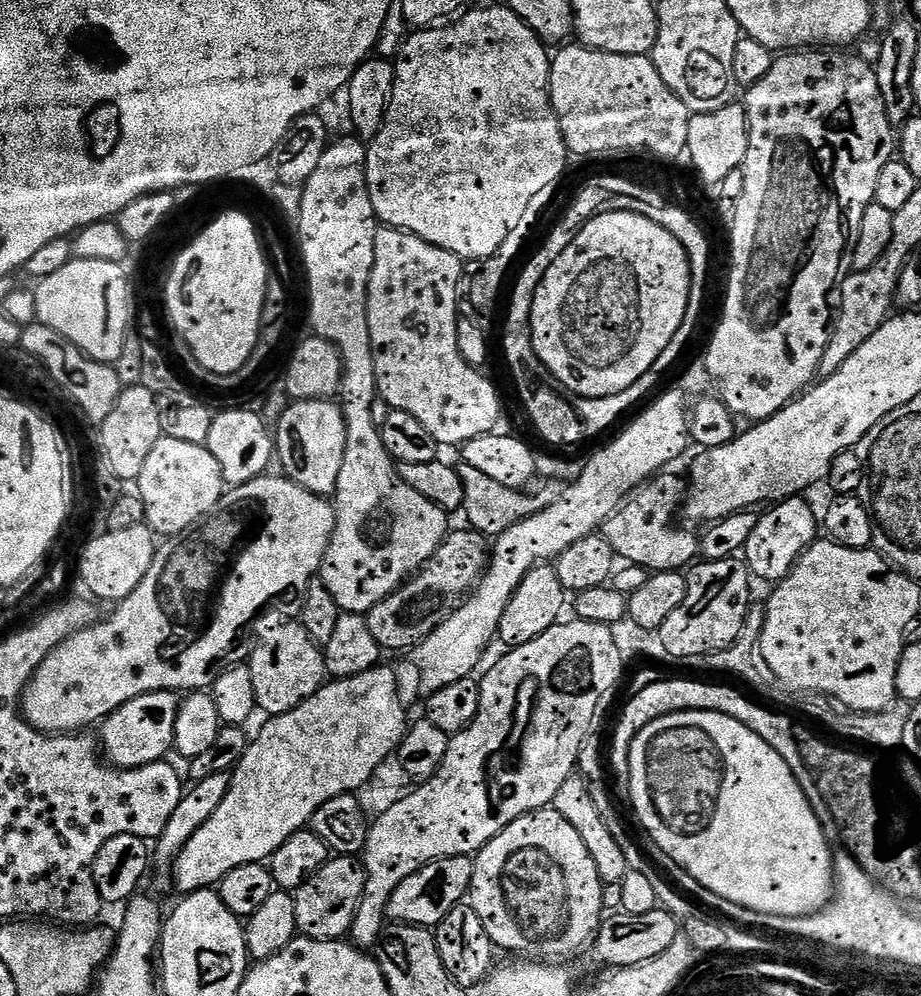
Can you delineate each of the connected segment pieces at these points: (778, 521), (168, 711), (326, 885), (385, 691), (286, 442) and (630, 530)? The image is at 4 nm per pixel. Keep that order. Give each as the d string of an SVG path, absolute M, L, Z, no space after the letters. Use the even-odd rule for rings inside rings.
M789 497L765 511L755 527L744 551L749 571L760 581L777 584L792 572L793 566L803 556L805 549L815 543L820 532L818 514L804 500L805 497Z
M147 692L123 704L117 712L111 712L99 729L107 763L123 770L163 761L167 757L164 755L173 751L176 742L174 726L178 722L180 701L181 697L175 692Z
M333 855L301 888L295 889L296 927L300 936L308 936L311 940L338 940L347 937L352 930L356 917L356 907L364 896L364 869L359 859L351 856Z
M384 667L371 668L369 672L363 672L354 678L333 679L331 682L321 686L313 696L303 700L294 710L290 710L281 716L265 719L264 729L257 736L253 735L251 737L246 754L235 765L236 772L231 773L230 790L226 794L226 798L222 798L222 806L218 806L218 810L214 810L214 814L210 814L210 818L206 818L206 822L192 835L190 842L186 842L186 846L181 850L180 855L176 857L176 863L171 865L170 872L172 872L173 878L176 879L177 886L181 888L181 893L197 892L200 888L212 888L219 885L221 878L226 874L230 874L230 870L235 870L237 866L264 864L271 861L272 855L278 850L278 846L282 846L282 842L286 842L286 838L290 838L296 832L307 829L312 816L326 802L330 802L330 798L338 798L345 794L356 794L375 777L378 766L382 766L395 753L396 749L404 741L404 733L410 727L408 712L404 709L403 702L400 701L399 690L396 689L396 672L392 668Z
M332 398L297 400L289 403L278 419L280 425L274 428L274 452L278 464L280 460L284 467L281 468L283 475L314 494L331 497L342 470L342 458L346 458L348 438L343 407Z
M653 478L640 485L638 491L629 496L618 511L602 525L602 535L610 541L617 557L624 559L625 556L624 560L629 565L640 565L652 572L675 572L687 569L700 556L701 537L687 532L684 528L676 528L676 511L679 508L681 511L682 508L682 488L668 480L660 479L664 478Z

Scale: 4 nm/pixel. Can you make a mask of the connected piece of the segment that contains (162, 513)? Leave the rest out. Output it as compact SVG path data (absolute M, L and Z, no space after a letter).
M160 437L142 465L138 494L144 503L144 519L157 537L176 536L191 524L205 519L224 497L226 485L218 458L203 444L182 442L179 438Z

